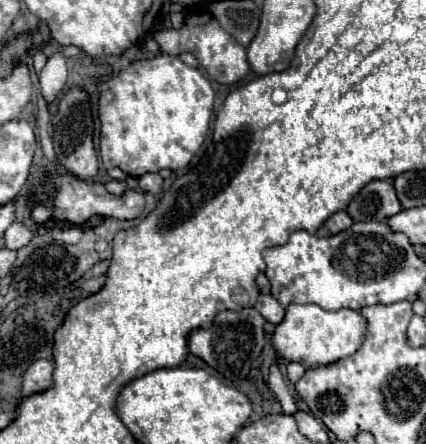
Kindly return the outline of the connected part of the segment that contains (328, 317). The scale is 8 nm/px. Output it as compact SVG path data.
M288 305L284 321L276 327L272 343L286 361L302 363L304 367L328 365L356 353L366 339L366 321L356 309L326 311L320 305Z

